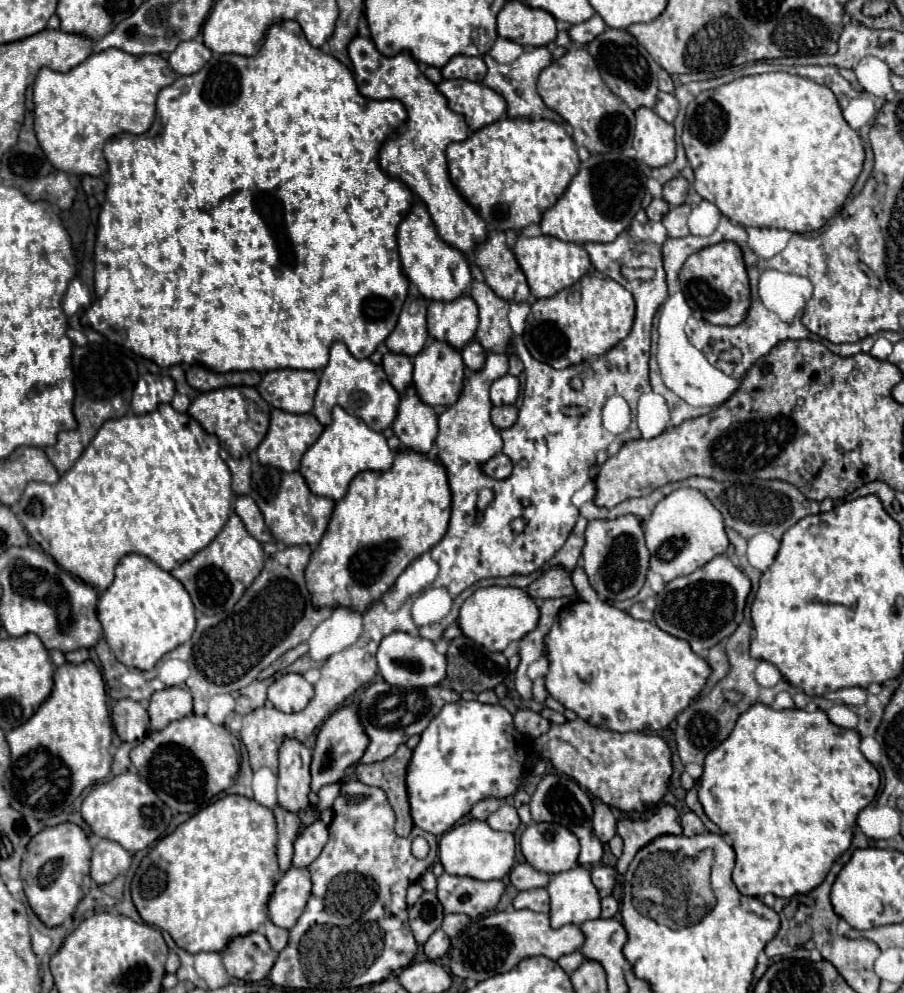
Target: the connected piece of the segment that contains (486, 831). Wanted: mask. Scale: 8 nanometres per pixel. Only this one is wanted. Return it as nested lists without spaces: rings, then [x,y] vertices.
[[[468,821],[446,831],[438,845],[438,855],[444,871],[456,877],[472,877],[478,881],[502,879],[514,865],[516,841],[512,833],[494,831],[484,821]]]

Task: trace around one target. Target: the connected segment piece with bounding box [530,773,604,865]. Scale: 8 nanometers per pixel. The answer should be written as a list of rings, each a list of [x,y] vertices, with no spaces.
[[[556,773],[556,775],[544,775],[530,799],[530,813],[532,819],[536,823],[560,823],[566,829],[570,829],[578,841],[580,841],[580,855],[578,855],[578,863],[580,865],[590,865],[590,863],[598,863],[602,859],[602,843],[598,841],[598,837],[592,833],[592,815],[594,815],[594,807],[592,807],[592,799],[590,795],[568,775]]]

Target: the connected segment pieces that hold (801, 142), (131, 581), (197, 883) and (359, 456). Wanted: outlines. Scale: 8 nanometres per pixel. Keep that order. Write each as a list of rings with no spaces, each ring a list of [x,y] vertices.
[[[762,73],[762,75],[748,75],[734,79],[726,85],[720,85],[716,89],[702,91],[686,109],[686,119],[684,119],[684,133],[682,133],[682,145],[686,151],[686,157],[694,169],[694,191],[704,197],[706,201],[714,203],[722,215],[726,215],[730,221],[740,223],[744,227],[768,227],[768,229],[786,229],[792,233],[806,233],[820,229],[832,215],[834,211],[846,201],[850,189],[854,187],[862,163],[864,163],[864,147],[858,137],[858,133],[844,121],[840,105],[834,97],[834,93],[826,85],[818,85],[810,79],[796,77],[790,73]]]
[[[130,553],[116,565],[114,583],[100,595],[97,617],[103,629],[104,639],[114,651],[116,659],[126,667],[152,669],[156,661],[186,643],[196,625],[194,605],[188,591],[168,571],[160,569],[144,555]]]
[[[224,795],[218,801],[210,803],[208,807],[200,809],[196,815],[192,815],[188,821],[184,821],[182,825],[178,825],[170,835],[166,835],[164,839],[160,839],[154,849],[140,861],[134,879],[132,879],[132,901],[140,913],[140,917],[144,921],[148,921],[148,925],[154,925],[162,931],[168,931],[172,935],[172,939],[176,941],[176,945],[188,953],[200,953],[200,951],[222,951],[224,945],[236,937],[236,935],[246,935],[258,929],[260,923],[264,923],[268,919],[268,897],[272,893],[272,885],[276,885],[276,881],[280,879],[280,871],[278,871],[278,857],[276,857],[276,821],[274,815],[268,807],[256,803],[254,799],[242,797],[242,795]]]
[[[340,405],[332,409],[332,423],[324,427],[322,435],[302,457],[300,473],[308,481],[312,493],[322,497],[332,497],[334,501],[342,499],[352,477],[360,471],[386,471],[394,461],[394,451],[388,447],[386,437],[360,421],[360,417],[346,413]]]

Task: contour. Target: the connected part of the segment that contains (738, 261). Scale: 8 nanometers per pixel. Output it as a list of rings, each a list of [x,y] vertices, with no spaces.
[[[722,241],[690,255],[680,271],[682,293],[690,309],[708,323],[714,325],[738,325],[750,305],[750,285],[742,251],[736,243]]]

